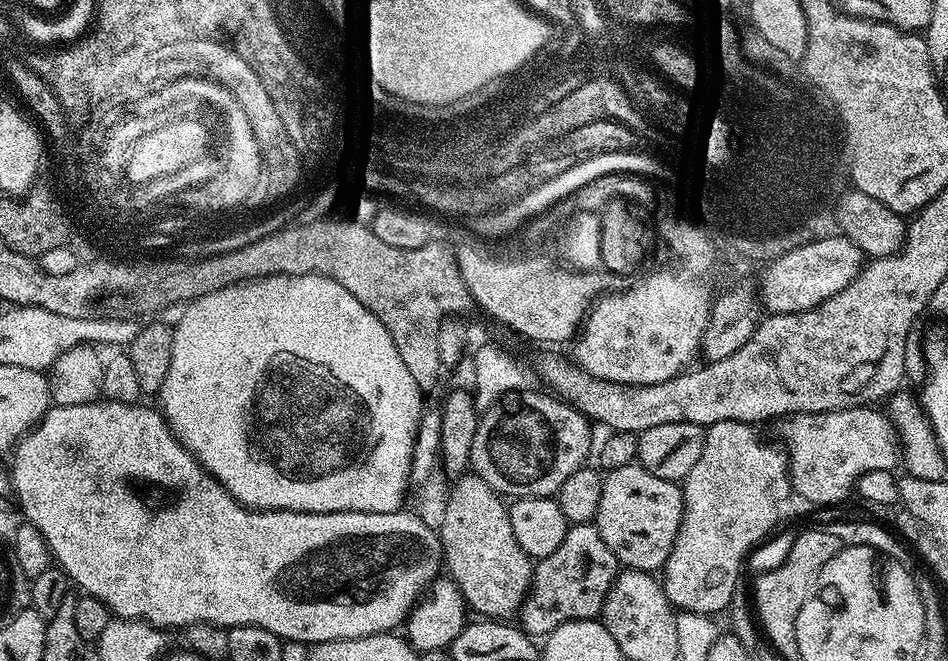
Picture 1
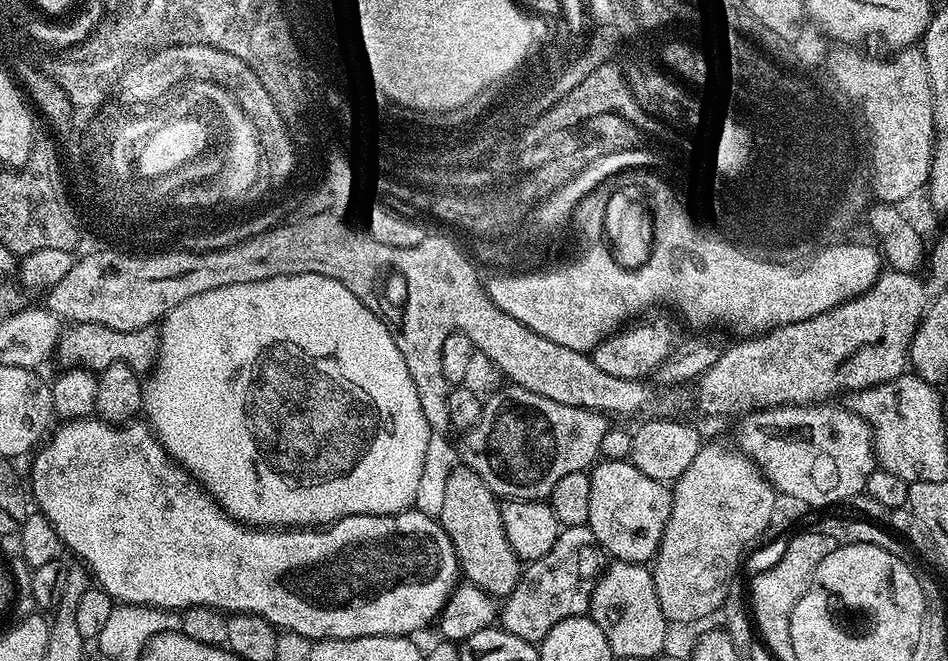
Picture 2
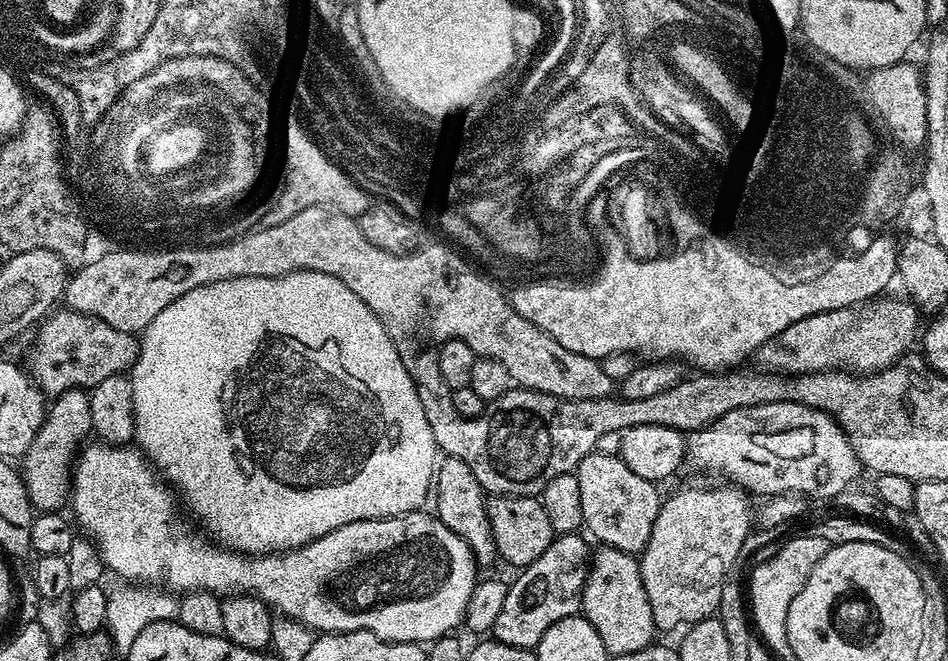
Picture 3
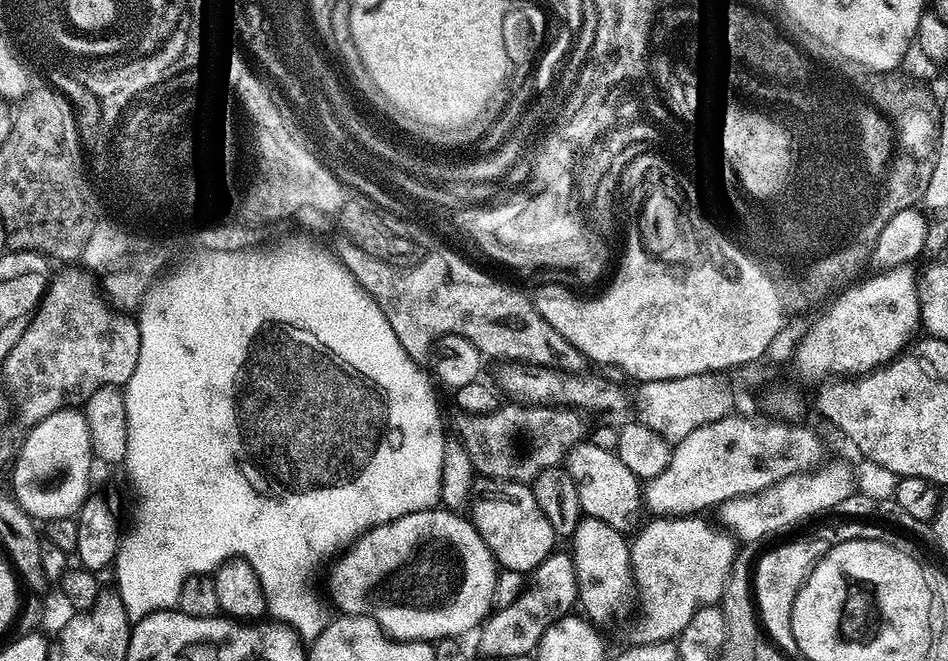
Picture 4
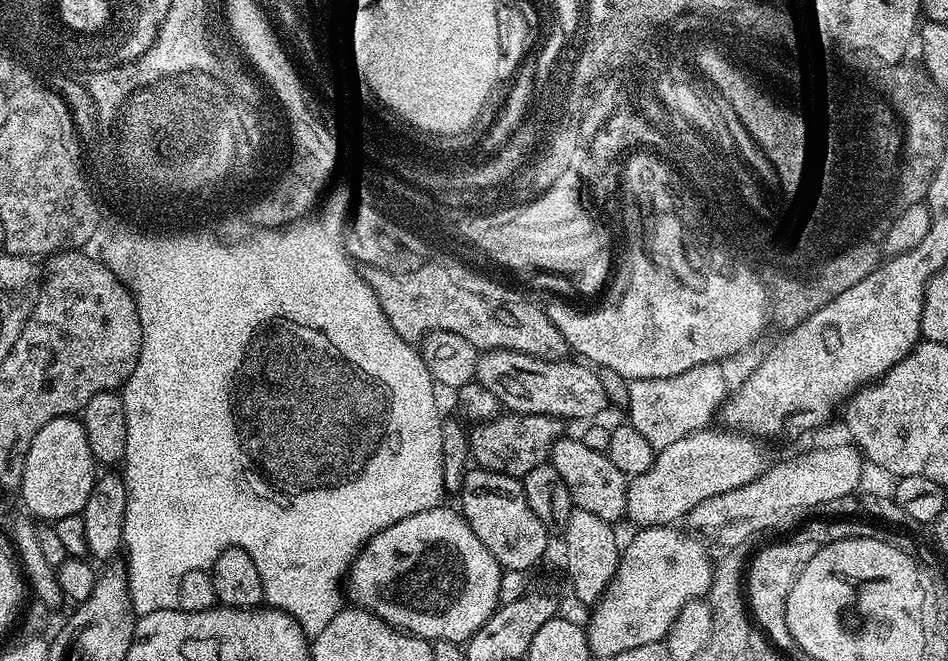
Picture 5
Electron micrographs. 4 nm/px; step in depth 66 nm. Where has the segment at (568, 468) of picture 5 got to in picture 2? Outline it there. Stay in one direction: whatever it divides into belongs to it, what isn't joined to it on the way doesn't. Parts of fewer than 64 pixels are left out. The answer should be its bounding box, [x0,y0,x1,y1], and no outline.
[587,459,672,565]

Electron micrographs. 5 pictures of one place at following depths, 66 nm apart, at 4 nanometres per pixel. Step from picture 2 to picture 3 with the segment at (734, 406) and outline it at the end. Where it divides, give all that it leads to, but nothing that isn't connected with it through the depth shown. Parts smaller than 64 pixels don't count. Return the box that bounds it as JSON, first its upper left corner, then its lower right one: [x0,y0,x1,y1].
[758,298,922,376]

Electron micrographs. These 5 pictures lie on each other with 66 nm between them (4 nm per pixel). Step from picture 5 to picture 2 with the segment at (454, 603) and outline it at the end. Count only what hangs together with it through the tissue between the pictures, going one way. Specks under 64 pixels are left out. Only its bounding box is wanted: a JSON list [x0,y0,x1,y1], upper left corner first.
[30,418,461,642]

